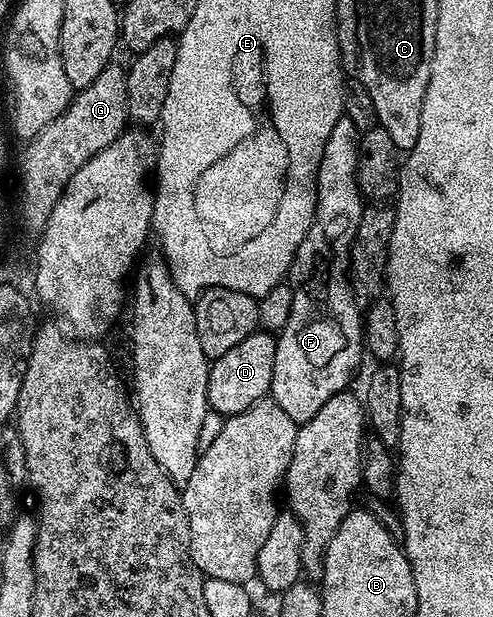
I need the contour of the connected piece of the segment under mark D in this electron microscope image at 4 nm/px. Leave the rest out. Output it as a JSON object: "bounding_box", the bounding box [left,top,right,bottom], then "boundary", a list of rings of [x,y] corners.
{"bounding_box":[207,328,277,416],"boundary":[[[262,328],[245,336],[241,344],[233,344],[229,352],[211,362],[209,372],[209,388],[207,389],[207,405],[219,416],[230,416],[237,412],[245,412],[249,404],[268,397],[273,380],[273,364],[277,356],[277,338],[274,333]]]}

